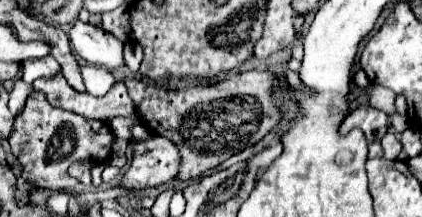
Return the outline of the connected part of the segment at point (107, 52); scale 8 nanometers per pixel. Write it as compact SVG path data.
M76 21L70 29L70 41L76 53L92 63L92 65L106 65L106 67L120 67L124 65L124 43L118 41L114 35L106 33L104 29Z

